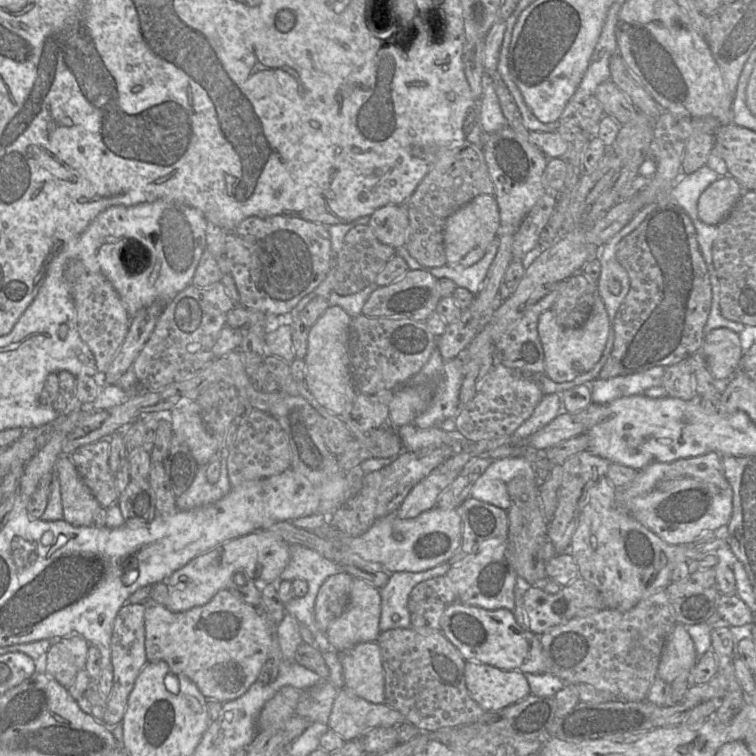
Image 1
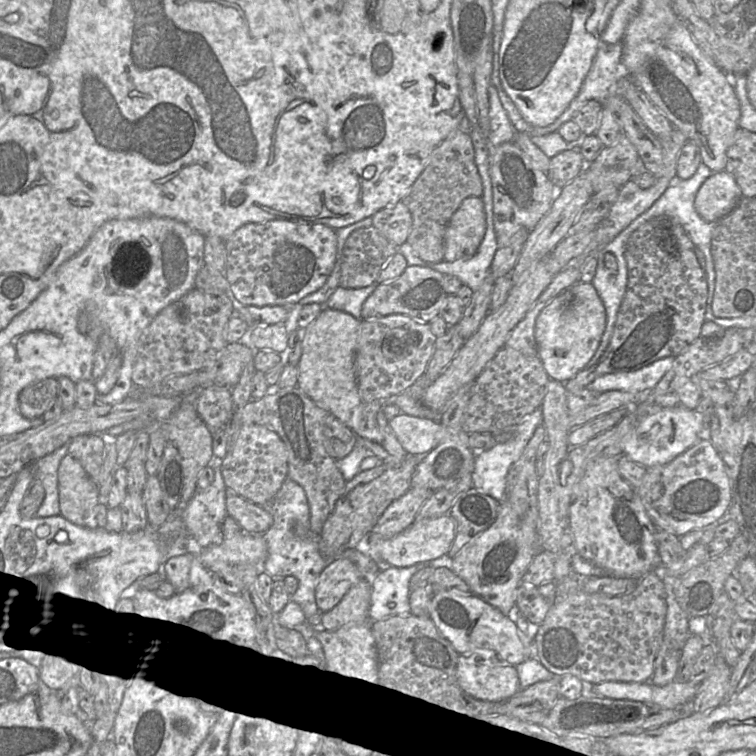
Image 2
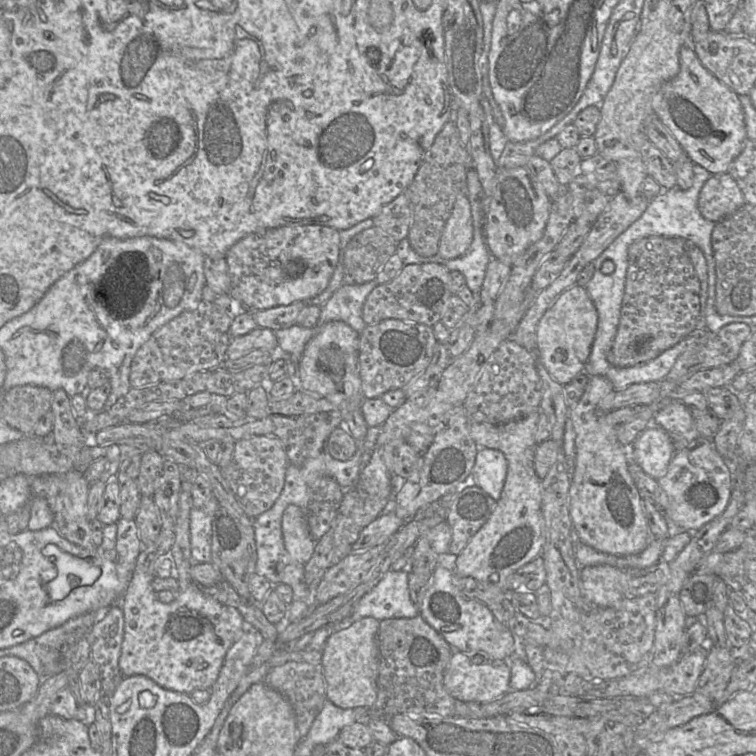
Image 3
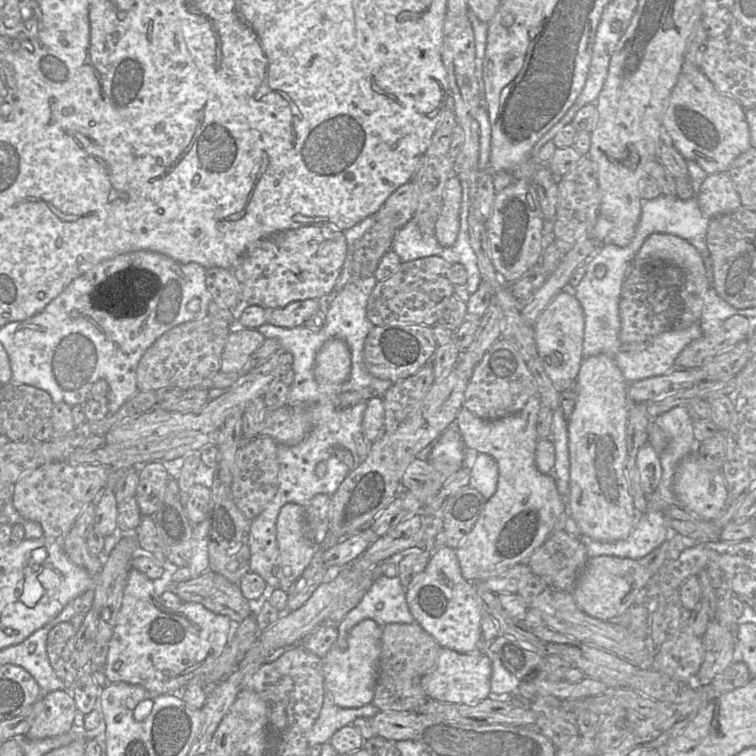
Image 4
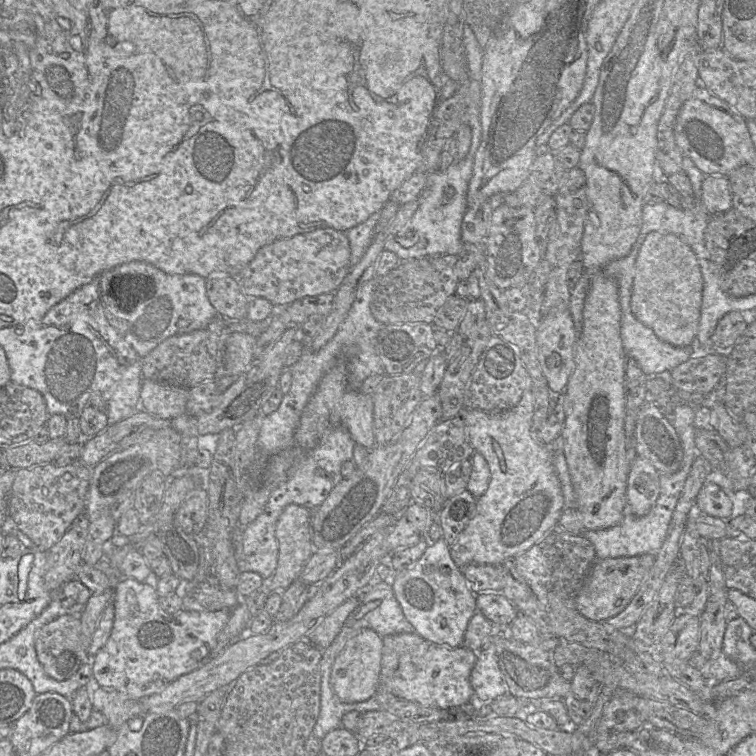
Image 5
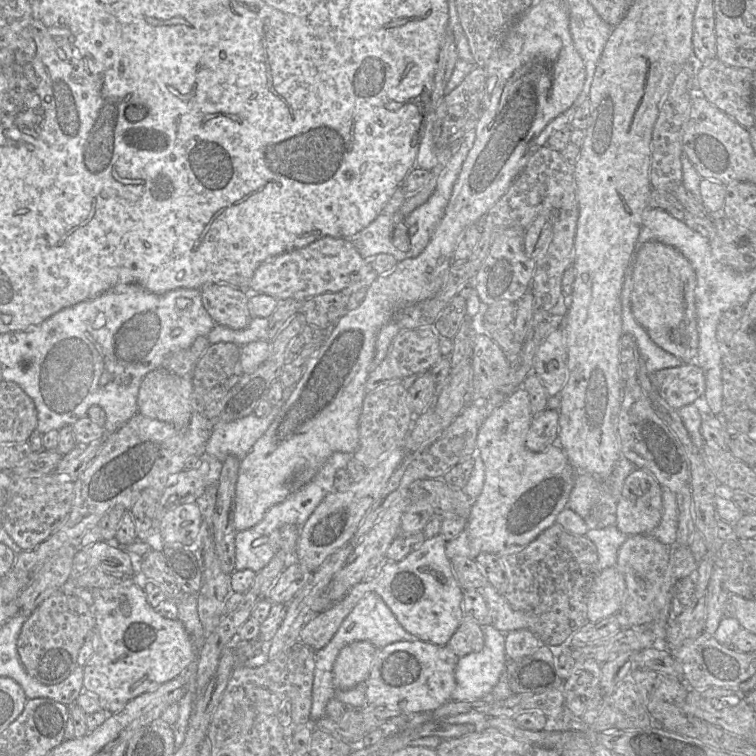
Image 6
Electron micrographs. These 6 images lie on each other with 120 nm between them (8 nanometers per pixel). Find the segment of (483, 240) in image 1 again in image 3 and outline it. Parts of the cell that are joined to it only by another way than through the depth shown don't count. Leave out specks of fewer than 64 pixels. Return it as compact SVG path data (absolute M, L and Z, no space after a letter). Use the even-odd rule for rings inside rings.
M461 193L442 231L438 254L445 259L463 256L472 243L473 231L470 202L467 195Z

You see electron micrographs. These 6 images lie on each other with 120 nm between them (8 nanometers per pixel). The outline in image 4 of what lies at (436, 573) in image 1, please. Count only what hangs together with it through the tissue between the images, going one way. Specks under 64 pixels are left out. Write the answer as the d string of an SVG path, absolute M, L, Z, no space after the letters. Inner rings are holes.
M381 575L372 584L360 603L338 624L335 644L346 650L350 631L364 619L375 621L381 628L390 623L415 622L407 605L405 589L398 576L389 578Z

